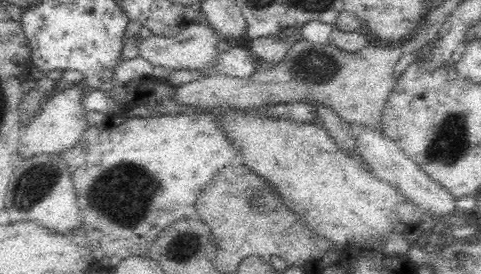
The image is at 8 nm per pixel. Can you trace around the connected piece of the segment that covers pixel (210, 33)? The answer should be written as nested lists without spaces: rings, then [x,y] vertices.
[[[193,21],[183,28],[177,35],[165,37],[151,34],[146,38],[141,38],[135,34],[139,55],[154,66],[161,66],[170,70],[199,70],[201,76],[211,76],[214,73],[214,63],[212,61],[219,53],[216,43],[219,34],[211,27],[206,27],[203,23]]]

